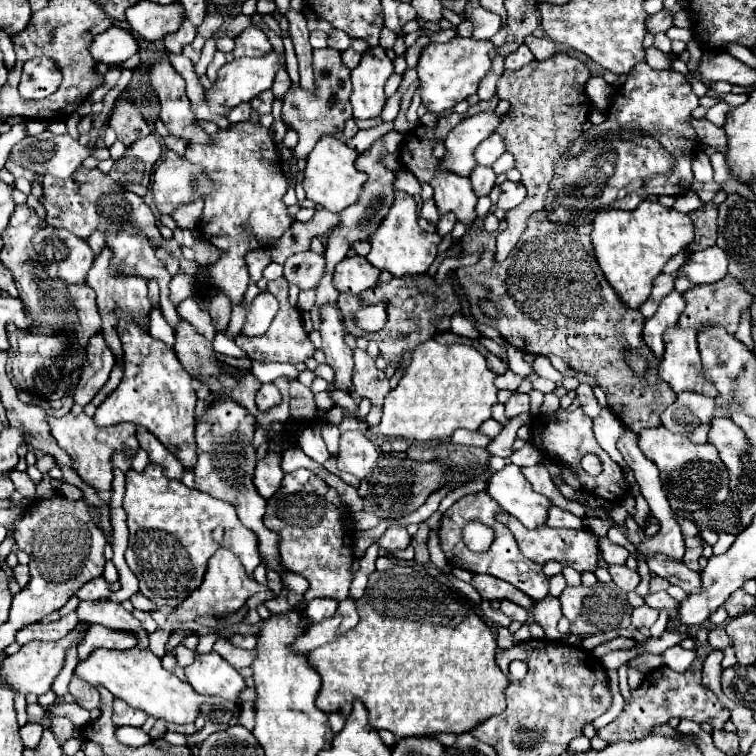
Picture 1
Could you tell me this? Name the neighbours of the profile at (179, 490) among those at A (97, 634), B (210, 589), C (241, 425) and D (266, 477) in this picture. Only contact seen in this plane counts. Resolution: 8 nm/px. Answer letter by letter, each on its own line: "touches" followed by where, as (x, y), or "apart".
A: apart
B: touches (206, 566)
C: touches (237, 516)
D: apart

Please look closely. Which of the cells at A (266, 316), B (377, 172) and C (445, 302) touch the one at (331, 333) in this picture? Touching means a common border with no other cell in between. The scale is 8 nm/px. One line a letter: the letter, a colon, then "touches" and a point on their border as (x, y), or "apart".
A: apart
B: touches (326, 302)
C: touches (342, 317)

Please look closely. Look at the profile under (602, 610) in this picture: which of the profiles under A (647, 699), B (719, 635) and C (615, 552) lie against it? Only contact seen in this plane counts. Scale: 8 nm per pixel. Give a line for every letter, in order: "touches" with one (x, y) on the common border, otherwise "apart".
A: apart
B: apart
C: apart

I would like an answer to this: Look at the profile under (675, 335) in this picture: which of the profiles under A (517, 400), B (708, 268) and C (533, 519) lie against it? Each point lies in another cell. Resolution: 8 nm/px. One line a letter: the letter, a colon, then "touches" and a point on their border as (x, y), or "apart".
A: apart
B: apart
C: apart

